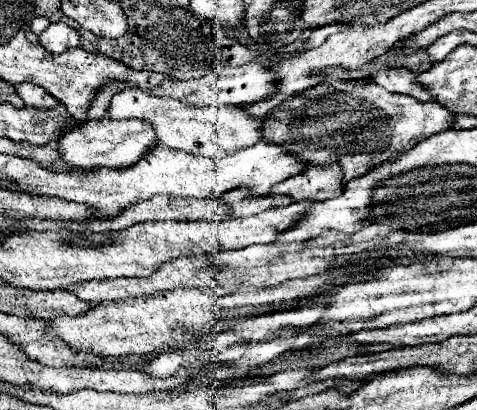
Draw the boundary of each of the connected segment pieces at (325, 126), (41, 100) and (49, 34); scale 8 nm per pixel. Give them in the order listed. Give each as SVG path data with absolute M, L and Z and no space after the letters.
M374 82L342 84L344 92L336 92L320 102L302 104L300 94L284 100L264 126L264 140L284 144L296 158L314 166L340 164L346 182L364 176L364 172L384 164L384 160L396 160L396 156L412 150L432 134L452 128L456 118L454 112L448 112L438 102L420 102L406 94L392 94Z
M24 82L24 84L16 84L16 94L24 100L26 106L36 106L36 108L54 108L56 102L54 96L50 96L48 92L44 92L44 88L32 84L32 82Z
M64 22L50 24L44 34L38 36L38 44L42 44L52 54L62 54L68 48L76 48L80 42L80 34Z

